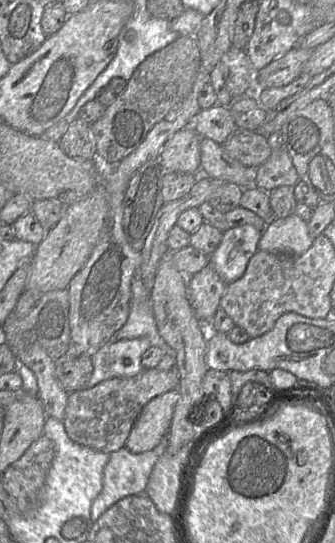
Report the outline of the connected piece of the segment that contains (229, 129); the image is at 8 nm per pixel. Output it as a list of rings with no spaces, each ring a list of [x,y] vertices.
[[[215,104],[201,109],[194,117],[192,126],[201,138],[208,138],[223,145],[236,128],[229,107]]]

